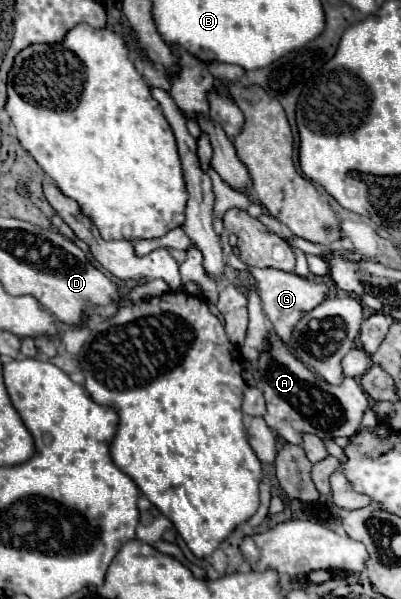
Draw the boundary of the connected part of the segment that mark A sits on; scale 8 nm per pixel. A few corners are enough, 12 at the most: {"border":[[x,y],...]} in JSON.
{"border":[[270,334],[256,362],[266,422],[286,442],[354,436],[358,380],[318,380]]}

